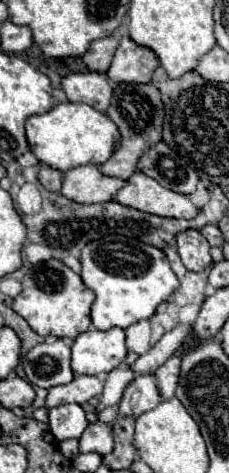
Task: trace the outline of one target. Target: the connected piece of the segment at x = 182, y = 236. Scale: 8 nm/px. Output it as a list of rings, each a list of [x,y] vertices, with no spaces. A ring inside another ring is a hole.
[[[188,229],[176,235],[176,249],[178,255],[188,271],[204,271],[210,267],[212,257],[210,257],[210,245],[202,237],[200,231]]]

